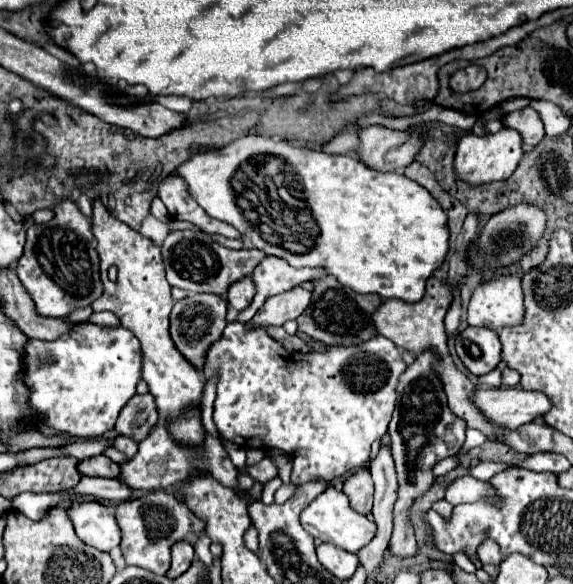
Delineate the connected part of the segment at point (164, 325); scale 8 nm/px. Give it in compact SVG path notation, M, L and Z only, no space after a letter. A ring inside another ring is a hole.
M99 198L93 200L93 234L97 240L97 252L101 258L101 282L103 282L103 294L99 300L93 302L93 310L95 312L103 312L103 310L113 312L119 318L121 326L137 336L137 340L141 342L141 352L143 352L143 380L147 382L149 392L155 398L159 420L167 422L167 430L177 444L181 444L183 448L197 450L199 446L205 444L205 436L207 436L203 422L201 422L201 400L203 400L203 392L205 392L205 380L203 380L201 372L177 350L177 346L169 334L169 314L171 314L175 300L171 296L171 286L165 280L161 248L157 248L149 238L145 238L137 230L129 228L125 222L117 220L103 206L103 202ZM109 266L117 266L117 270L119 270L115 282L111 282L107 278Z

